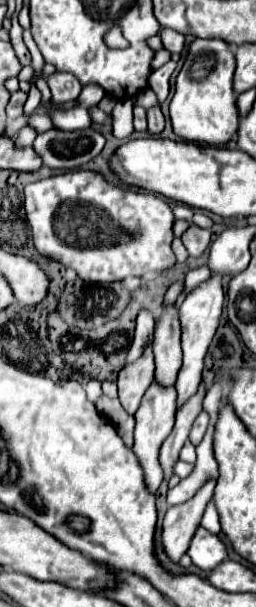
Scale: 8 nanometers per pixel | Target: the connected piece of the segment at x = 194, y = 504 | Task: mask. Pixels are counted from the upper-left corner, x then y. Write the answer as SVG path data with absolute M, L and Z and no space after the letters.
M208 479L196 491L196 495L192 499L188 499L180 505L172 505L168 509L164 523L162 523L162 543L164 543L168 557L174 563L178 563L180 557L190 547L190 541L192 541L196 529L200 527L206 505L212 501L214 487L216 487L216 481Z

